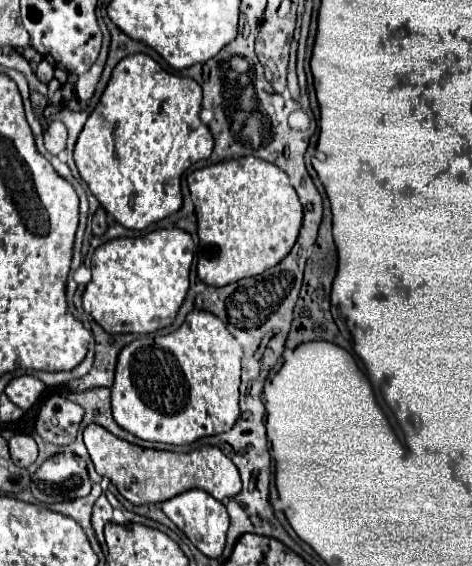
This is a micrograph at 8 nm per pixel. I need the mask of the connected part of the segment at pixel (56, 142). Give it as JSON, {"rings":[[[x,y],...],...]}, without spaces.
{"rings":[[[51,122],[47,132],[45,132],[45,148],[51,154],[59,154],[61,150],[65,150],[65,142],[67,142],[67,128],[61,122]]]}

